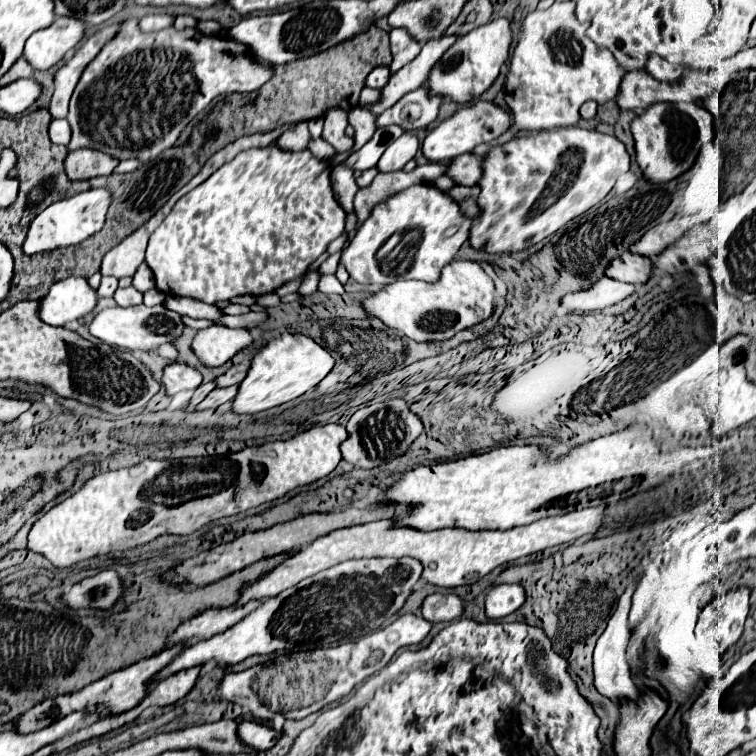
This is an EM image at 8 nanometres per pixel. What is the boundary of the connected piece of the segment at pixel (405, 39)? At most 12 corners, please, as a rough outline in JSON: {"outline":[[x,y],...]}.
{"outline":[[402,29],[390,31],[392,63],[396,73],[420,53],[416,43]]}

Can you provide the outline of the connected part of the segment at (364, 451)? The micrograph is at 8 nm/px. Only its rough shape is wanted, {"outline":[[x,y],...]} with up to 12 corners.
{"outline":[[402,399],[360,407],[342,459],[372,469],[424,429]]}

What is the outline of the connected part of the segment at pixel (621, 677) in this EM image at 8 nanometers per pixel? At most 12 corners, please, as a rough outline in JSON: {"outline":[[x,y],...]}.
{"outline":[[638,579],[620,595],[594,647],[596,689],[640,695],[626,661]]}

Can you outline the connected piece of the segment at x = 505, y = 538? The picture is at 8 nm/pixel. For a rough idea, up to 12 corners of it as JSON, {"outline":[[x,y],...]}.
{"outline":[[604,507],[508,531],[332,531],[240,589],[264,601],[336,563],[414,557],[430,585],[498,565],[596,531]]}

